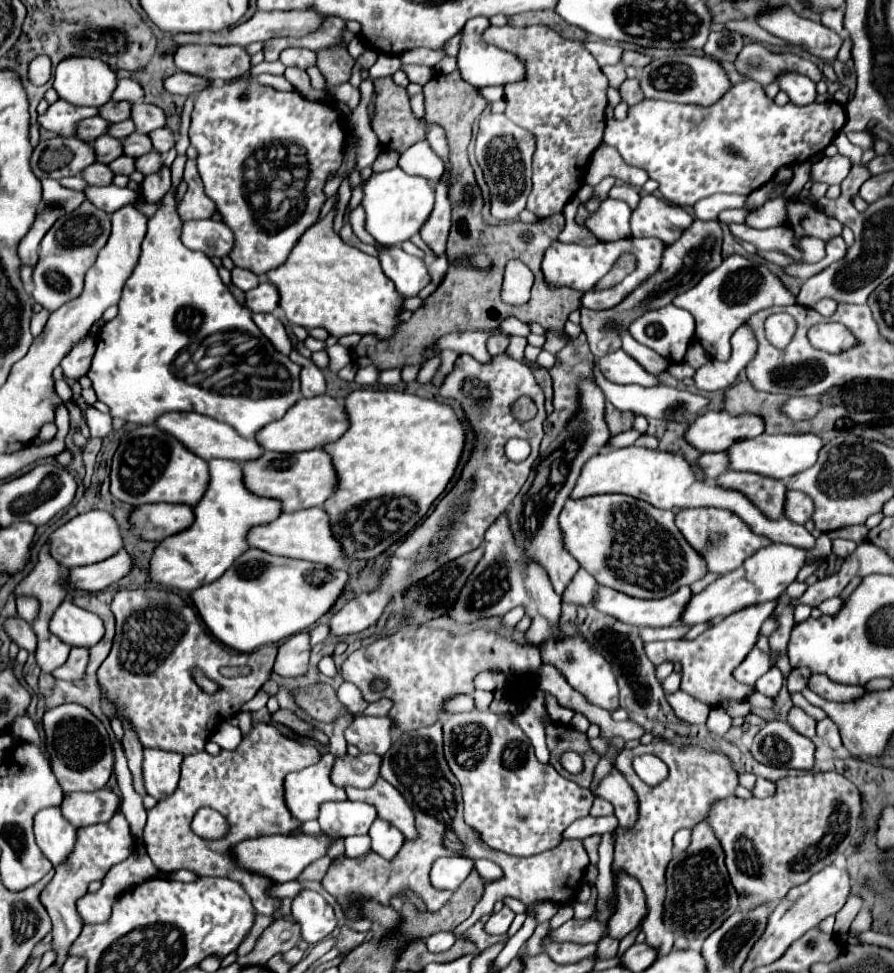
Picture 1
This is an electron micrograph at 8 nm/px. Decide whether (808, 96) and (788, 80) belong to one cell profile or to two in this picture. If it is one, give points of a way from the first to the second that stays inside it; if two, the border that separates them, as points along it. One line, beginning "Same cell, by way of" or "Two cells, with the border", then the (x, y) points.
Same cell, by way of (801, 99)

